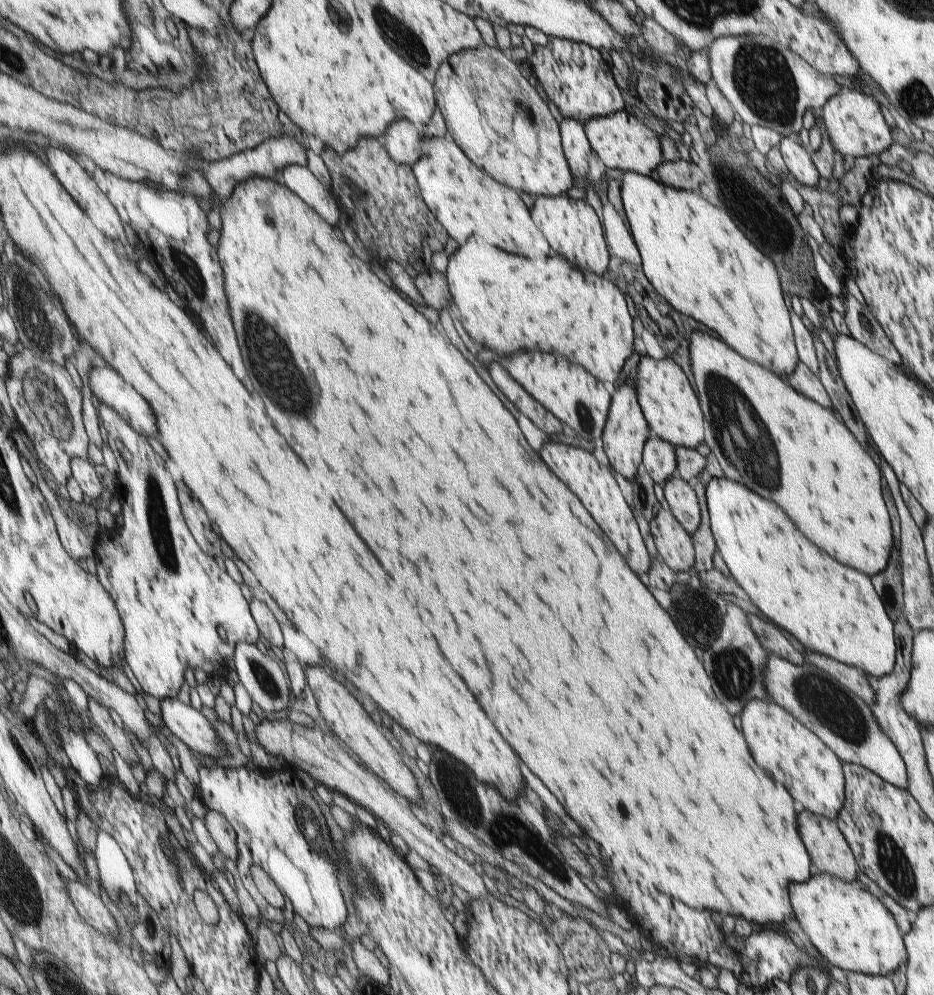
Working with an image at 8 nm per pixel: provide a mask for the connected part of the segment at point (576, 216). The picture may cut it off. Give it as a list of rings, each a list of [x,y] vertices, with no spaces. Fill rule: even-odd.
[[[566,194],[559,197],[538,197],[530,211],[532,220],[551,246],[552,254],[563,256],[581,271],[606,276],[611,262],[606,231],[602,230],[596,212],[586,202],[572,199]]]

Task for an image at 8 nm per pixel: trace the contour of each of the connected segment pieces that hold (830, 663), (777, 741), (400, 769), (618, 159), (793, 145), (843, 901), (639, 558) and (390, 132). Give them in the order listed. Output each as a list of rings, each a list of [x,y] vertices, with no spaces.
[[[809,651],[804,658],[806,663],[810,663],[812,666],[827,672],[830,676],[834,676],[840,684],[857,694],[872,708],[876,700],[875,688],[872,688],[868,676],[862,669],[838,662],[829,656],[822,656],[820,653],[816,654],[816,652]]]
[[[750,700],[744,707],[740,718],[742,718],[742,730],[744,730],[744,734],[748,734],[748,748],[756,750],[756,762],[760,762],[760,766],[764,766],[764,770],[768,770],[768,774],[772,774],[772,778],[780,778],[780,782],[784,782],[784,786],[788,786],[788,790],[792,790],[792,794],[796,794],[796,800],[806,810],[815,815],[836,820],[839,812],[843,809],[842,804],[845,803],[845,772],[842,772],[842,764],[840,764],[840,758],[835,751],[824,744],[808,726],[804,726],[788,710],[784,710],[772,700]]]
[[[307,665],[307,675],[309,686],[312,688],[322,716],[327,724],[331,727],[336,735],[339,736],[352,750],[356,756],[364,762],[364,766],[368,766],[378,778],[382,778],[390,787],[404,800],[410,800],[412,804],[416,804],[420,798],[420,790],[418,784],[414,780],[414,774],[408,770],[408,766],[402,762],[398,749],[388,744],[388,740],[384,738],[382,730],[372,722],[372,718],[368,716],[368,712],[360,706],[360,702],[356,700],[356,696],[344,686],[340,684],[332,674],[328,674],[322,666]]]
[[[626,110],[610,116],[591,118],[583,124],[591,149],[612,174],[619,169],[624,173],[635,172],[650,177],[663,161],[660,141],[653,130],[647,128],[640,119],[630,115]]]
[[[781,137],[779,149],[782,158],[790,171],[790,175],[795,178],[801,185],[807,187],[816,187],[820,180],[820,173],[811,159],[812,151],[803,147],[803,144],[795,137]]]
[[[820,874],[810,877],[806,882],[792,890],[791,905],[796,906],[795,918],[801,930],[808,937],[808,942],[830,962],[848,972],[862,973],[872,976],[890,976],[906,962],[906,949],[902,942],[902,934],[897,922],[886,907],[870,891],[864,890],[860,884],[844,882],[832,875]]]
[[[546,440],[542,446],[542,458],[548,462],[548,468],[578,496],[578,500],[584,504],[584,508],[590,512],[590,516],[596,520],[596,524],[604,530],[604,534],[616,542],[618,552],[626,558],[626,564],[636,572],[636,574],[646,574],[651,567],[651,556],[646,552],[644,540],[638,530],[638,522],[634,520],[634,514],[630,506],[626,504],[619,484],[610,468],[602,466],[590,452],[572,448],[572,446],[562,443],[553,443]]]
[[[406,119],[394,121],[381,139],[392,160],[399,165],[413,167],[425,152],[416,127]]]

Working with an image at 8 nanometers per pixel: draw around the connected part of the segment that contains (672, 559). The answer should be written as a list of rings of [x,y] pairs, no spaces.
[[[661,508],[649,525],[660,558],[673,571],[690,572],[695,563],[693,540],[674,515]]]

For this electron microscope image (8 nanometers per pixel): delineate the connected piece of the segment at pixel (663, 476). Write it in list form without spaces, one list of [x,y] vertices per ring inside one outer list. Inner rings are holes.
[[[650,436],[643,448],[643,467],[654,484],[664,486],[674,476],[676,455],[669,442]]]

